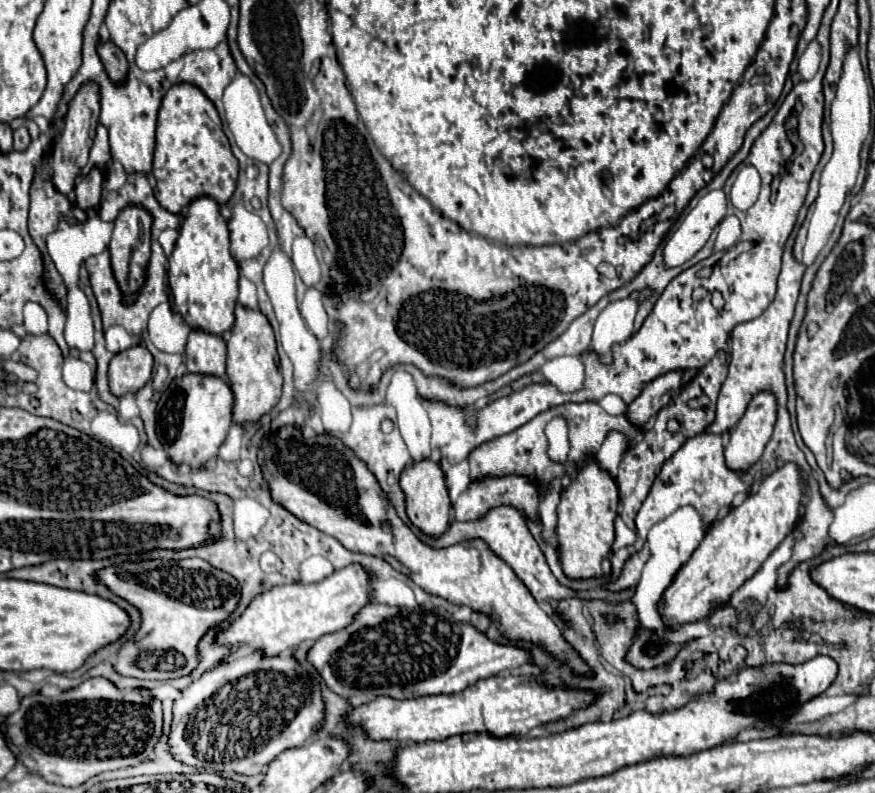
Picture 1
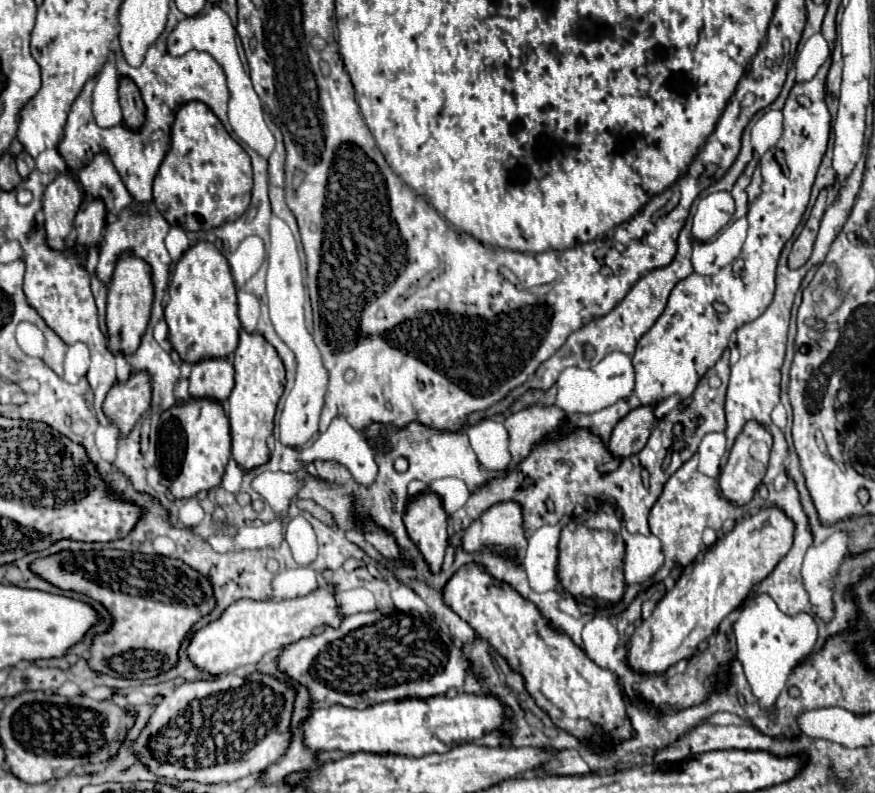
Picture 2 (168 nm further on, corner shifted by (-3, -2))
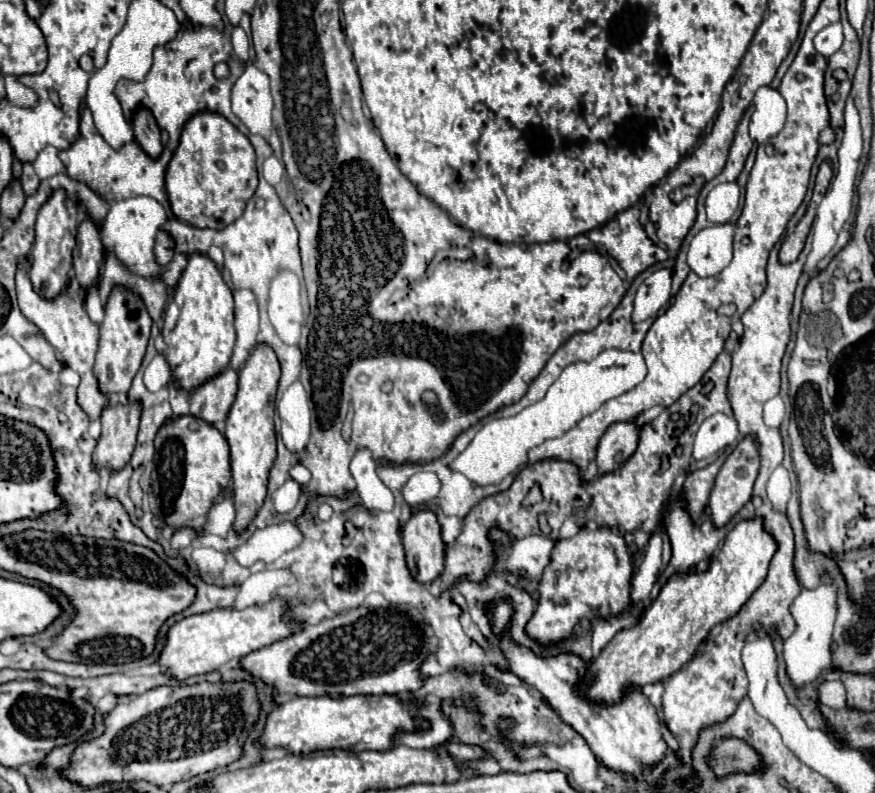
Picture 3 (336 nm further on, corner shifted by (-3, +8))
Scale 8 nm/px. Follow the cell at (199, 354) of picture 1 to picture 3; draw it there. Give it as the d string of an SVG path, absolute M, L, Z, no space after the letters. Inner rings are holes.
M226 368L216 378L204 382L192 392L190 414L212 426L220 426L234 404L236 392L238 374L232 368Z

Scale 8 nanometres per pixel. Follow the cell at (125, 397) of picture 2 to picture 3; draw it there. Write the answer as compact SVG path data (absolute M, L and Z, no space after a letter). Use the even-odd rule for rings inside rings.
M140 404L106 406L102 412L102 436L94 448L92 462L96 470L122 470L134 452L140 422Z

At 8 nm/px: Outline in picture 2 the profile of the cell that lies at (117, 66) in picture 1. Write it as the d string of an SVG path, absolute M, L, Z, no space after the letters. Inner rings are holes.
M122 76L118 82L118 98L124 124L132 128L140 126L140 122L144 122L144 102L140 98L138 86L128 76Z

